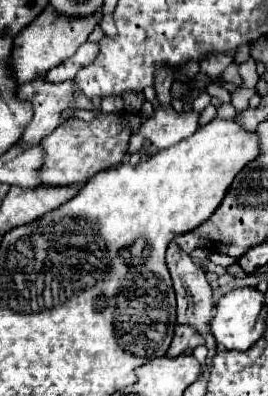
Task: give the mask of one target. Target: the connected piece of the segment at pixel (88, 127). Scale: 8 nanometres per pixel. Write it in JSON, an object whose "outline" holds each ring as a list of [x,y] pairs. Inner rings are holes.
{"outline":[[[97,114],[93,122],[85,120],[65,120],[59,128],[47,134],[41,140],[41,148],[45,152],[43,166],[39,170],[39,180],[45,186],[75,186],[93,178],[97,172],[115,168],[129,144],[131,132],[125,128],[125,120],[119,114]]]}

